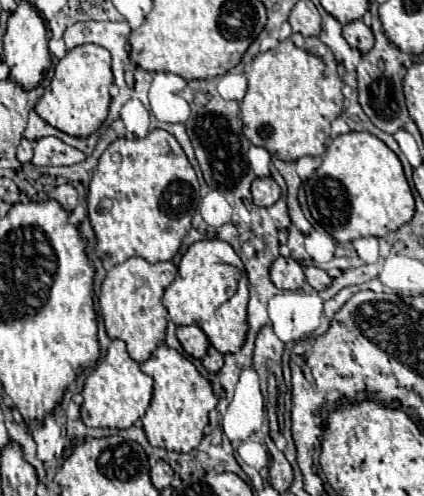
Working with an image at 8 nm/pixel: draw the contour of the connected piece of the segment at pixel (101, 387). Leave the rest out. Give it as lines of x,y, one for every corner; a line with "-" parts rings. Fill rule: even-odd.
112,340
106,358
96,366
84,382
82,390
82,420
92,428
130,428
134,426
150,406
152,398
152,378
146,376
138,362
126,352
122,340

